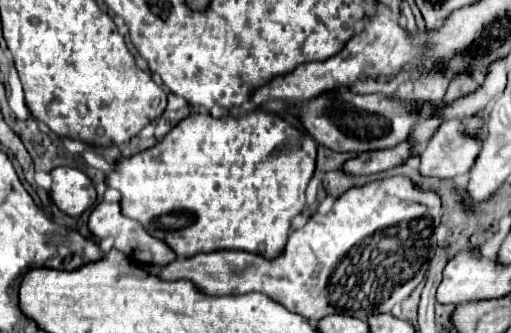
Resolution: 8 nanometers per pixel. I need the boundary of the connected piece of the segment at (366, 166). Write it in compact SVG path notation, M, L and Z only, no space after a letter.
M406 139L400 145L396 145L394 149L364 151L364 153L356 155L354 159L344 163L344 171L350 175L376 175L376 173L384 173L388 169L400 167L400 165L408 163L408 159L412 159L412 157L418 157L418 153L414 151L410 139Z

